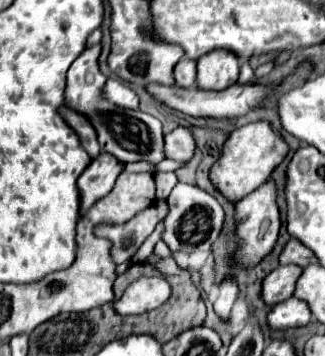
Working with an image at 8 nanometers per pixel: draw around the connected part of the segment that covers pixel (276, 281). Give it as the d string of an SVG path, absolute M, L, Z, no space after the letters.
M279 266L275 268L265 280L263 280L263 290L261 290L261 296L265 300L267 306L273 306L273 304L279 304L283 300L287 300L289 296L293 296L295 292L295 284L301 276L303 268L301 266Z

